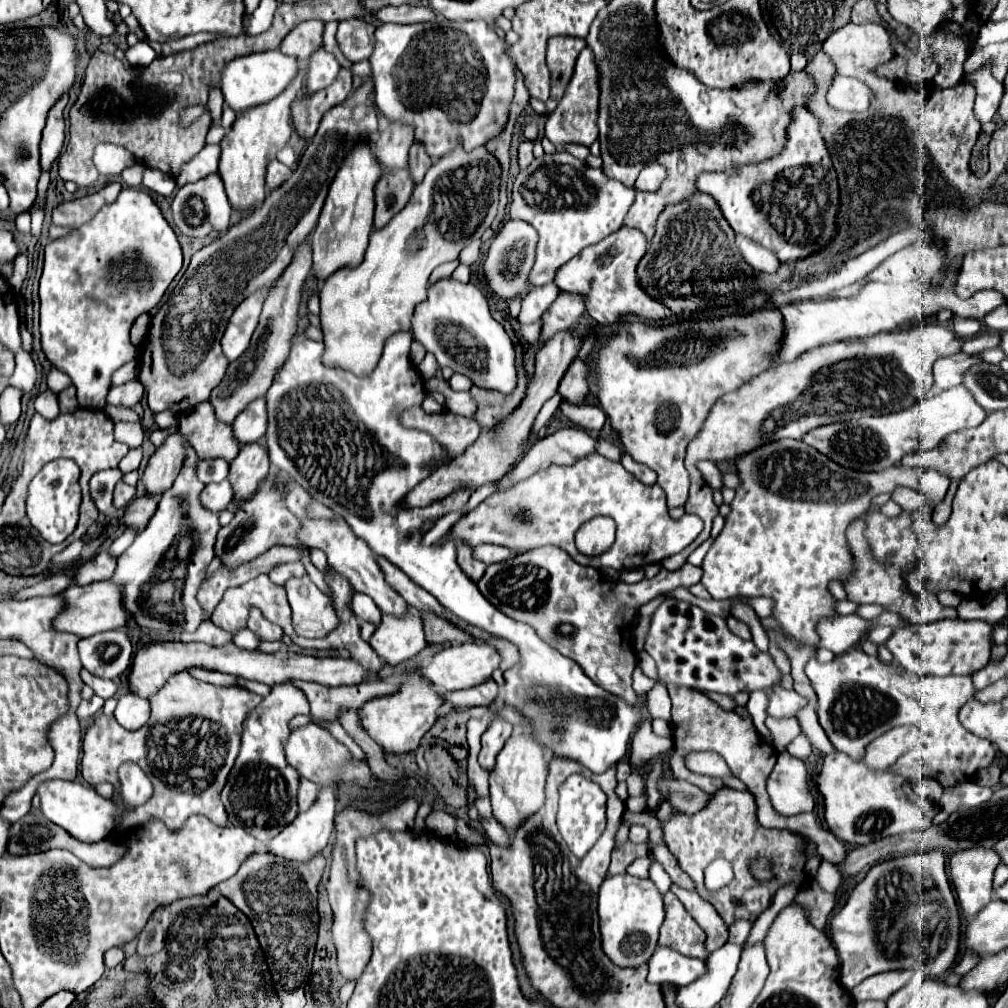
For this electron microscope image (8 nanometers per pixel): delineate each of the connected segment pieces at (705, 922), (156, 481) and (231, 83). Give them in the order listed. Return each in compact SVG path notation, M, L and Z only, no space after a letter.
M671 886L671 892L675 892L679 896L683 906L687 908L687 912L691 912L691 916L697 920L697 924L705 930L707 950L715 952L717 948L721 948L727 942L727 926L717 916L715 908L711 908L709 902L703 902L703 898L697 896L695 892L687 892L677 886Z
M173 434L149 458L149 464L141 476L147 494L161 494L171 488L185 460L185 442L187 438L183 434Z
M267 50L267 52L255 52L249 56L241 56L231 60L227 64L227 70L223 70L221 78L221 92L225 96L225 102L229 108L235 112L243 112L247 108L265 104L279 96L287 84L297 76L299 72L299 62L293 56L285 56L279 50Z

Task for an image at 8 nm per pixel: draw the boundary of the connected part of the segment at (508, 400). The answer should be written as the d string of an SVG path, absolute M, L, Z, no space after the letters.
M517 368L517 386L511 394L501 394L497 390L487 390L487 388L471 388L471 394L475 396L479 404L479 412L475 414L475 420L479 422L481 428L491 428L495 420L501 420L523 400L523 392L527 390L527 376L523 368Z

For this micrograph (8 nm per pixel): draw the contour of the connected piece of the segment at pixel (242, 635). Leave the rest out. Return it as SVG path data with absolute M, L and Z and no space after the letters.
M245 628L243 632L237 632L237 634L233 636L233 642L235 642L235 646L239 646L239 648L243 648L243 650L255 650L261 640L259 640L251 630Z

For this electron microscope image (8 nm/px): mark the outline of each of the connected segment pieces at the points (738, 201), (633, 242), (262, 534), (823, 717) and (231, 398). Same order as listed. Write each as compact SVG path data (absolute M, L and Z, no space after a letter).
M803 108L791 110L785 148L759 164L731 166L723 172L701 172L697 190L711 194L737 234L751 236L775 250L779 260L797 260L829 244L835 236L839 186L827 146L819 136L819 122Z
M619 230L601 240L599 244L587 246L583 252L579 252L579 256L569 260L569 264L565 264L559 270L559 276L555 276L555 284L559 286L561 292L581 294L587 314L603 326L617 324L627 314L639 316L653 324L667 324L669 314L663 308L663 304L651 300L635 280L635 268L643 258L645 250L647 250L647 238L643 236L643 232Z
M273 476L263 480L257 494L239 506L239 510L235 512L235 520L231 520L231 524L219 530L215 542L215 556L221 560L223 568L235 570L241 564L247 564L249 560L257 558L259 554L267 552L267 548L273 548L277 544L301 546L295 540L295 534L299 530L299 520L287 510L287 506L283 504L283 488L273 486L271 478Z
M857 648L835 656L835 660L831 662L819 662L813 656L805 666L805 674L817 692L817 714L827 738L831 740L835 750L847 754L853 760L863 760L865 748L871 740L903 724L915 724L921 734L915 748L899 758L897 764L891 768L893 774L905 778L929 776L935 778L943 786L943 790L949 790L955 784L969 780L973 776L973 770L987 768L997 756L997 750L989 740L971 734L959 722L957 714L961 706L969 698L981 696L981 690L973 688L969 676L919 676L899 664L885 664L877 656L869 656Z
M307 242L299 246L287 272L283 272L279 282L269 290L267 300L263 304L259 326L251 338L249 348L239 360L227 366L227 372L221 384L213 388L209 402L215 408L217 420L225 424L233 424L237 414L241 414L253 400L265 396L267 388L271 386L275 378L279 364L283 364L283 360L287 358L287 348L291 348L291 340L297 332L297 312L299 312L299 302L301 302L301 290L303 290L303 284L309 272L311 272L311 244Z

